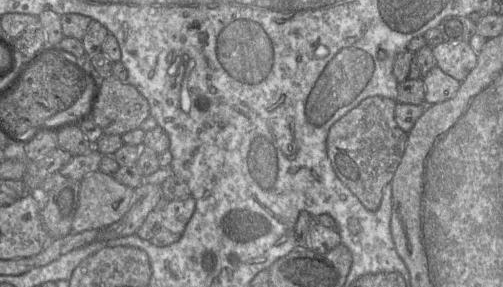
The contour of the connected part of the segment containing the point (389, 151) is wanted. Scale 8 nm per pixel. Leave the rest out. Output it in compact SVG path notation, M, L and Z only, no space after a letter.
M383 96L365 98L330 127L326 138L327 156L335 174L364 207L371 211L379 208L383 188L391 183L406 146L407 133L398 126L395 120L396 104L395 99Z

